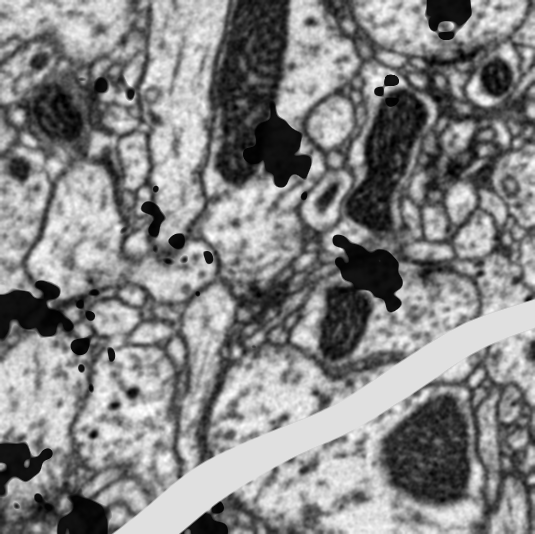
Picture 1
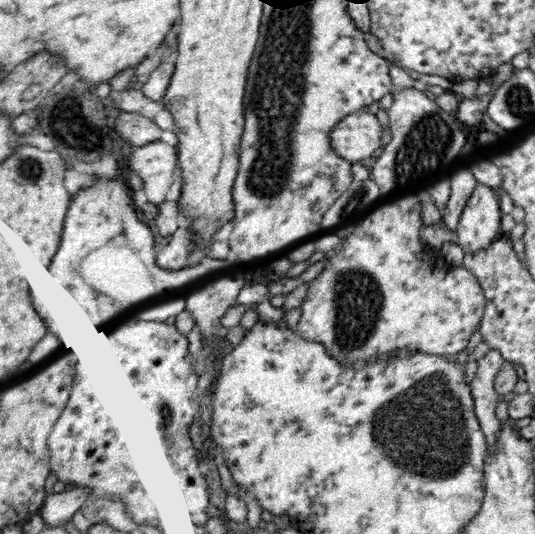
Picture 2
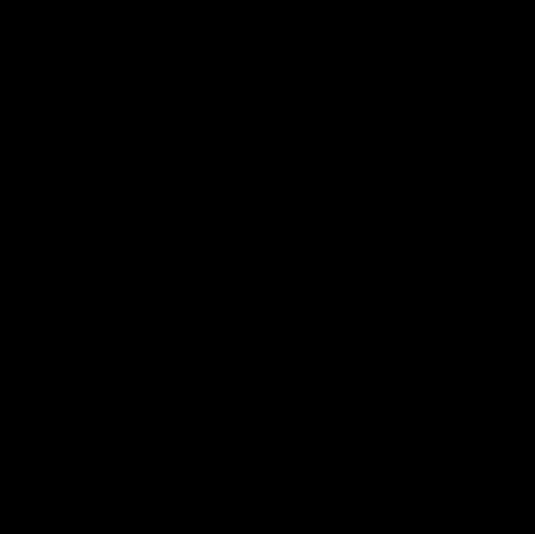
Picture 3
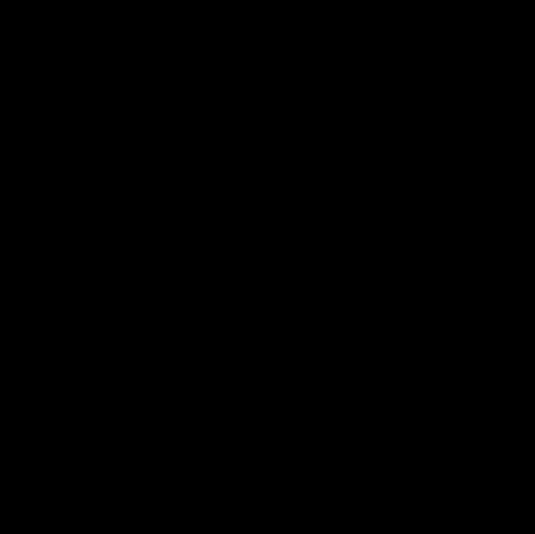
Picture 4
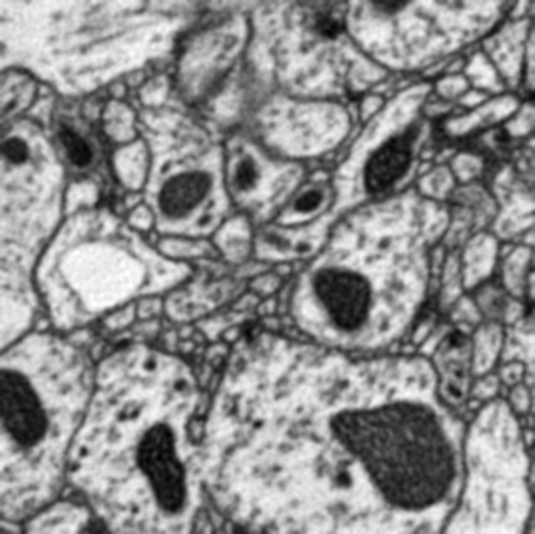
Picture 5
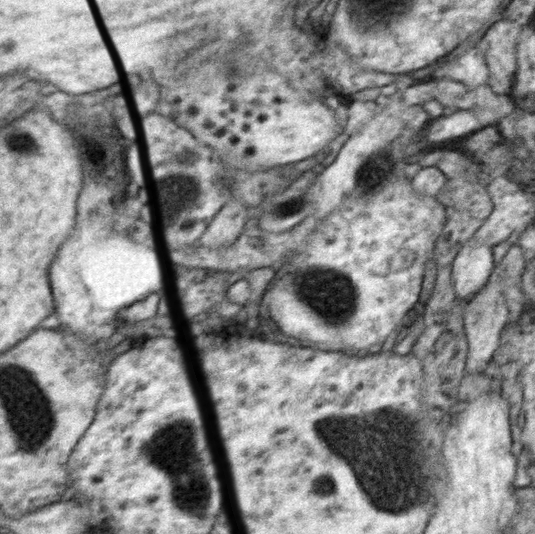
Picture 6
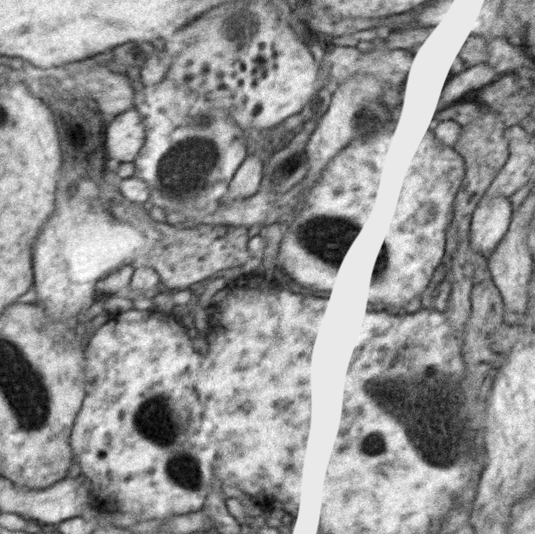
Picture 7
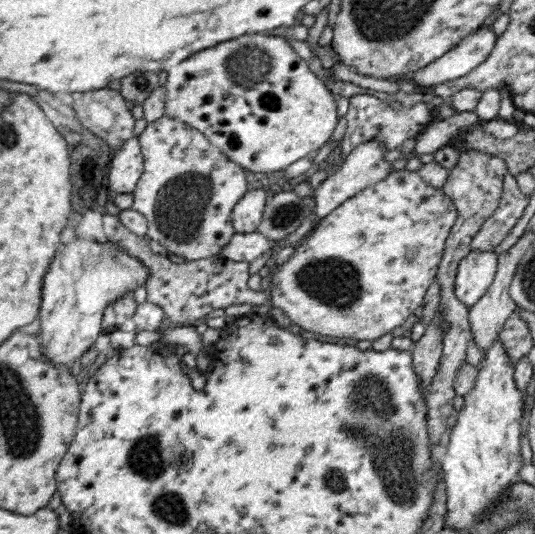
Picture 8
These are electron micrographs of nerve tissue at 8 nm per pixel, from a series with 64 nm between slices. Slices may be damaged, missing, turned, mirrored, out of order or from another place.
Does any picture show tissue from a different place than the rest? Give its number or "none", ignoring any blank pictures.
none

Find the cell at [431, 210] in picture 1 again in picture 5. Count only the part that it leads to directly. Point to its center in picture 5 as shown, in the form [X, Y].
[440, 181]

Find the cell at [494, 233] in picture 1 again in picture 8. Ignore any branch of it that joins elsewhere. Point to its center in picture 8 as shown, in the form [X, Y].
[476, 271]

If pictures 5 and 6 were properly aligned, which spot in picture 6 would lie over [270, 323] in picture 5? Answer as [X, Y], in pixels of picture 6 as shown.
[251, 329]

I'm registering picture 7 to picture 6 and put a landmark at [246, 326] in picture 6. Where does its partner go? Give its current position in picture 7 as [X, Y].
[265, 278]

